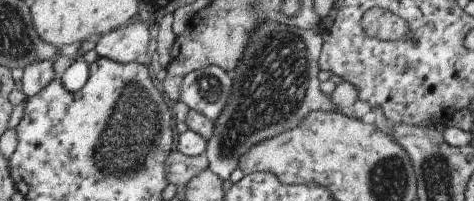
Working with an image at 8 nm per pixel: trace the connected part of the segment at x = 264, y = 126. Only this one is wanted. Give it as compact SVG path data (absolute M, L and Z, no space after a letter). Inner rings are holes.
M268 20L250 34L250 42L246 47L240 65L231 74L234 84L225 109L216 119L214 132L204 153L208 159L208 168L221 181L229 179L229 175L238 167L238 159L248 153L252 145L279 135L285 130L299 125L311 112L339 112L334 109L330 95L323 95L319 88L317 74L320 71L318 61L322 52L323 38L317 28L304 30L276 24Z

